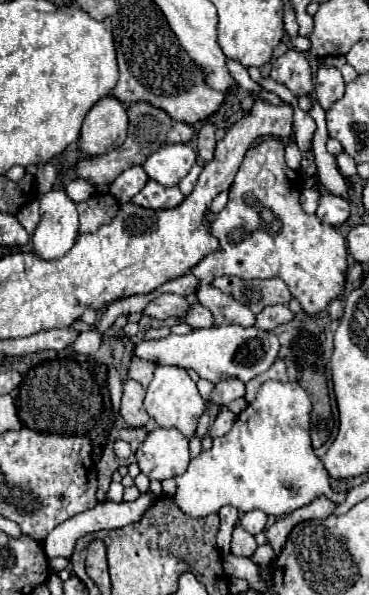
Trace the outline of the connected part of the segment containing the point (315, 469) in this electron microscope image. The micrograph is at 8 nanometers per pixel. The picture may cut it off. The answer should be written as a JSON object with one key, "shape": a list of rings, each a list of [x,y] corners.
{"shape":[[[265,381],[255,401],[239,413],[233,429],[217,437],[209,451],[191,459],[189,469],[175,479],[177,493],[173,501],[195,519],[217,513],[223,505],[233,505],[243,513],[259,509],[267,515],[285,515],[319,495],[339,501],[321,459],[313,453],[309,417],[311,401],[299,383]]]}

